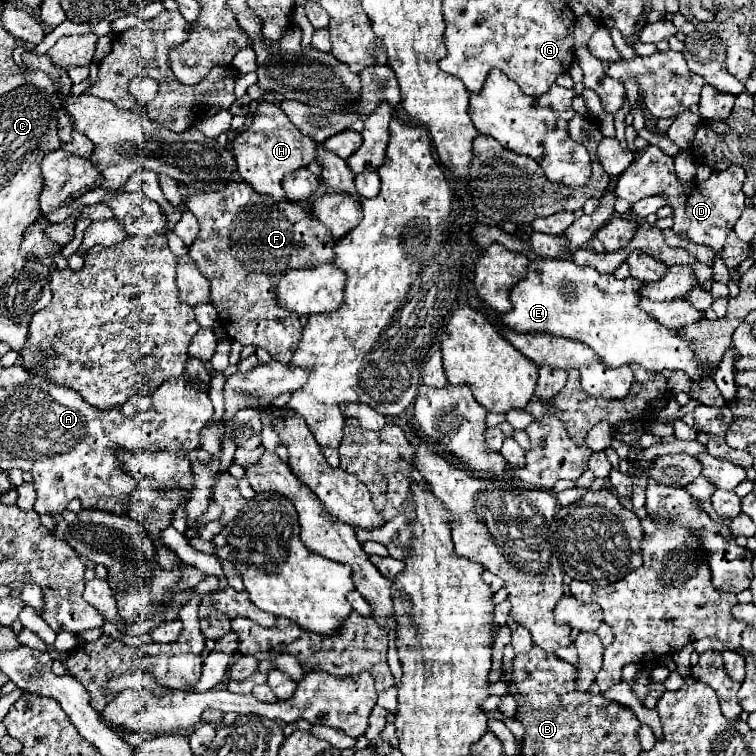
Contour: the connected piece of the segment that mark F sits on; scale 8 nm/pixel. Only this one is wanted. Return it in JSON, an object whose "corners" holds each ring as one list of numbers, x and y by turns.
{"corners":[[230,182,222,192,214,194,194,194,186,200,186,208,200,222,200,234,188,254,210,280,210,304,218,310,218,320,226,334,244,346,252,344,268,350,274,360,290,362,302,338,302,324,298,314,290,314,274,304,274,288,278,286,278,280,292,268,312,268,334,260,334,238,330,230,320,224,318,218,304,212,300,204,290,200,276,202,270,196,254,192,246,182]]}

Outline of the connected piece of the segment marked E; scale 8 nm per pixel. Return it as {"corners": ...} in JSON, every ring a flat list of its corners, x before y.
{"corners":[[540,258,538,260,538,264,534,262,534,270,532,268,528,268,528,272,526,272,526,276,518,282,518,284,514,284,512,286,512,290,510,290,510,302,512,302,512,310,510,312,506,312,506,314,500,314,500,322,506,326,506,328,510,328,510,330,514,330,514,332,520,332,520,334,550,334,550,336,564,336,564,338,572,338,572,340,580,340,580,342,584,342,586,346,590,346,596,354,598,354,598,358,602,360,602,362,606,362,606,366,610,366,610,368,618,368,618,366,624,366,624,364,640,364,644,370,652,370,652,372,662,372,662,370,682,370,682,372,686,372,692,380,702,380,704,376,702,376,702,368,698,366,698,360,696,360,696,356,692,354,692,350,690,350,690,346,688,346,688,342,682,342,678,336,676,336,676,330,668,330,668,328,660,328,656,322,654,322,654,318,650,318,646,312,642,312,642,310,638,310,638,300,640,300,640,294,638,294,638,290,642,288,642,282,638,282,636,278,624,278,624,280,618,280,614,274,600,274,600,272,596,272,594,268,588,268,588,266,578,266,578,264,574,264,572,260,560,260,560,258]]}

